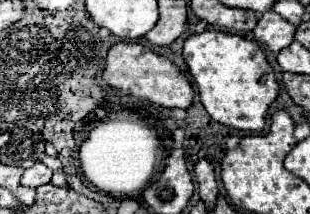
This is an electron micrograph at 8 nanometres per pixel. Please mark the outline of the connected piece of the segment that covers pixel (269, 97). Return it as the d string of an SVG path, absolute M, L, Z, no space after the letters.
M205 30L203 34L191 34L185 40L183 58L199 86L201 102L215 122L247 132L261 132L265 128L267 110L279 96L279 82L257 42L237 34Z

